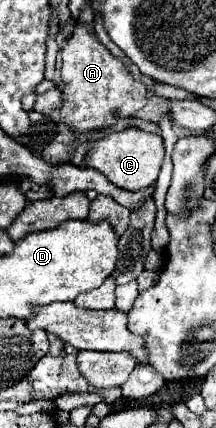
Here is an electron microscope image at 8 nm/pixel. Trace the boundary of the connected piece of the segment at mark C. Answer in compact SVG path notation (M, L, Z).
M128 127L124 131L110 133L104 139L98 139L86 155L86 165L104 173L116 187L122 187L126 191L142 191L156 183L164 153L164 139L160 135L142 131L138 127Z

